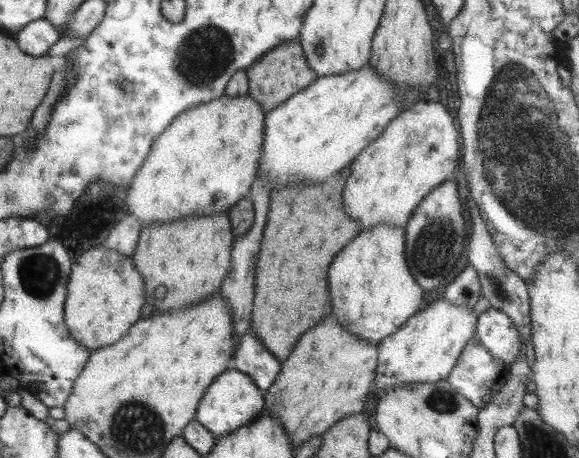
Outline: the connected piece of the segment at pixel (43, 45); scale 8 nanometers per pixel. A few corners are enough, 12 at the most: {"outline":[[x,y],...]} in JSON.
{"outline":[[46,19],[16,34],[17,47],[31,57],[47,56],[58,41]]}

